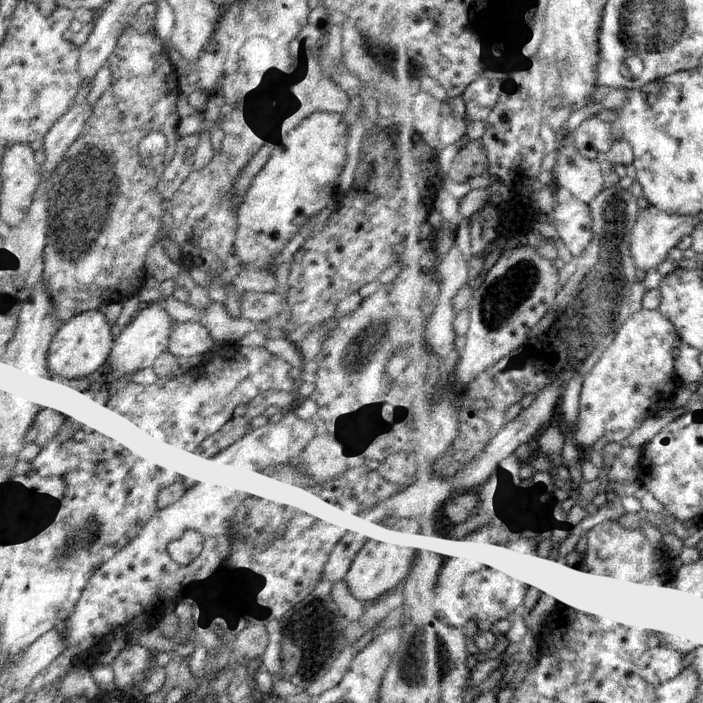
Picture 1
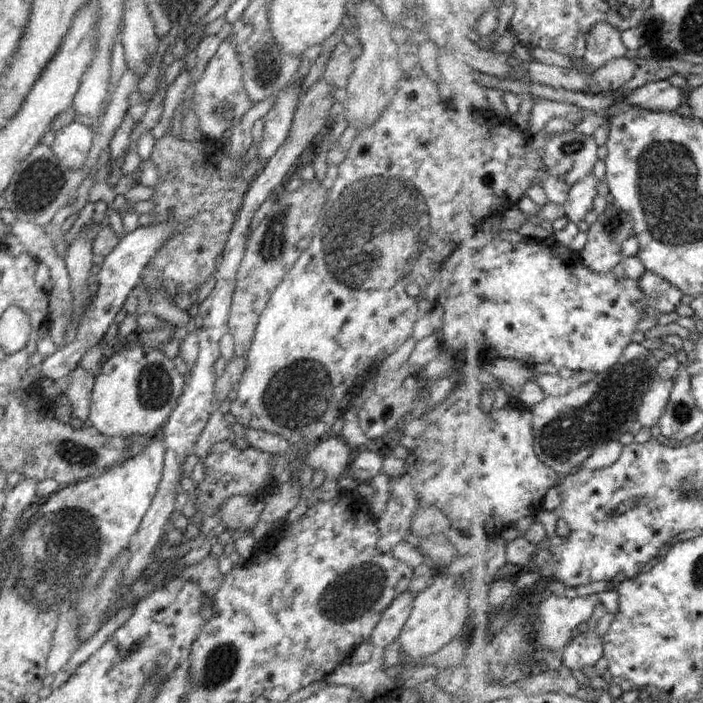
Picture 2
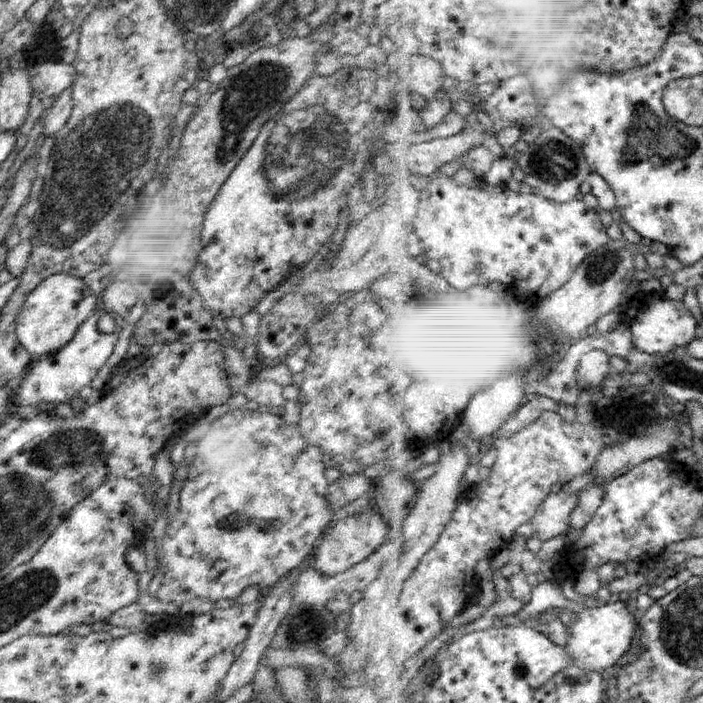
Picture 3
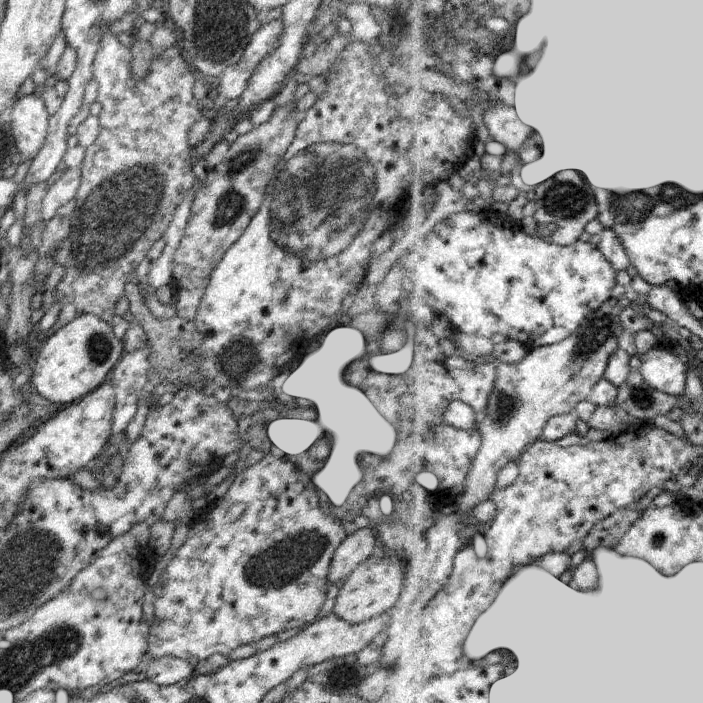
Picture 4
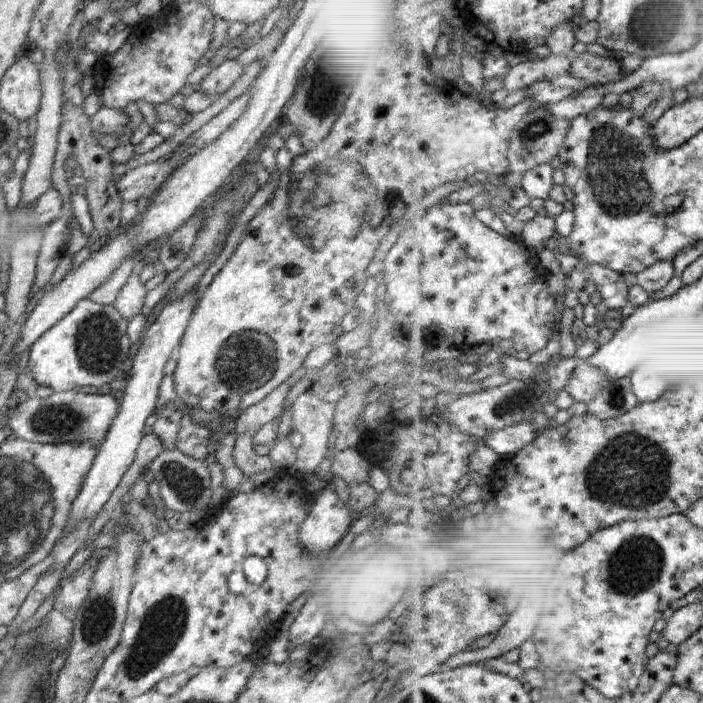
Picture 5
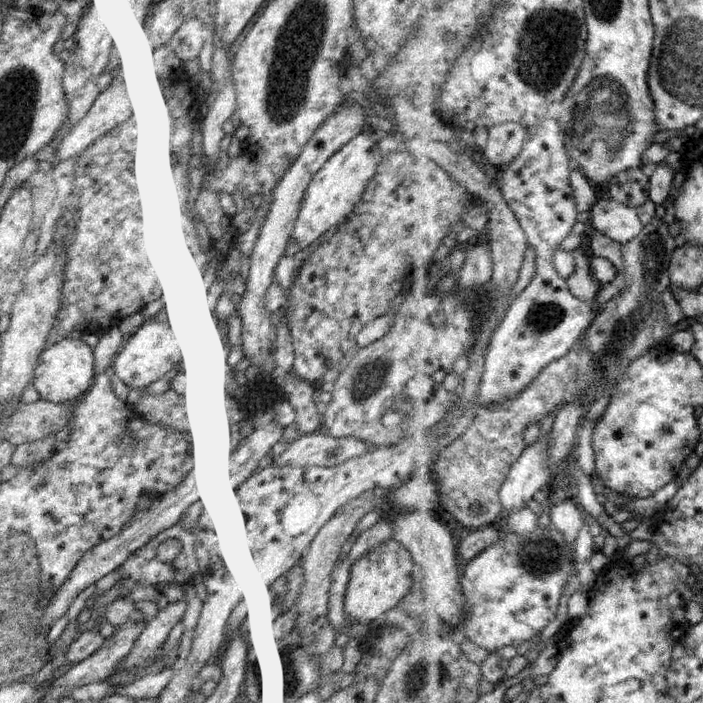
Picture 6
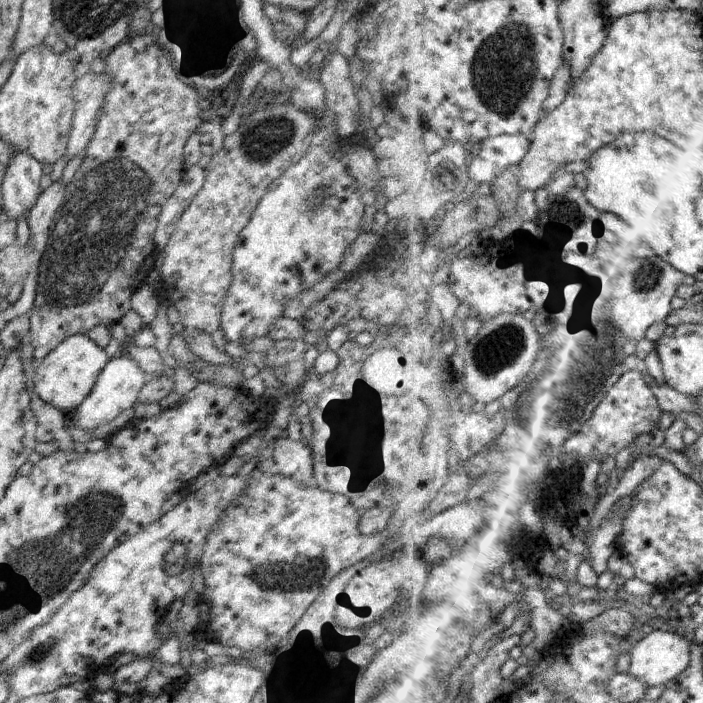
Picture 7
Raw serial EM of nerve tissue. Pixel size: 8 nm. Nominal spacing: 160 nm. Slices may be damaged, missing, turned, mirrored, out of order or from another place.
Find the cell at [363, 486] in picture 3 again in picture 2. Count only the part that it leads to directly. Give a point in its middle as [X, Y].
[394, 619]

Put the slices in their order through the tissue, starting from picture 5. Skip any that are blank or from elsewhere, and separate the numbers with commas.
5, 2, 4, 3, 7, 1, 6

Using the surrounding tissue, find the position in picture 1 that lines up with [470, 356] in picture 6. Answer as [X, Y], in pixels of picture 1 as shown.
[466, 317]

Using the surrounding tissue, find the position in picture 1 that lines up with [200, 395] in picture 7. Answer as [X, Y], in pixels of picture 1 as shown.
[206, 362]

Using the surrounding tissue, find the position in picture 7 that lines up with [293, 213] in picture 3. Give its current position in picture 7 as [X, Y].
[305, 266]

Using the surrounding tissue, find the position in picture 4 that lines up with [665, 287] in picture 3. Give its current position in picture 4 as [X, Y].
[682, 327]

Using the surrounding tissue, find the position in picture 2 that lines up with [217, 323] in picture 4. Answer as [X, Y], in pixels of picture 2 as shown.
[271, 358]

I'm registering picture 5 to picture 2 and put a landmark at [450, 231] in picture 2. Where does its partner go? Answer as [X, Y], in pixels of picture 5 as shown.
[400, 203]

